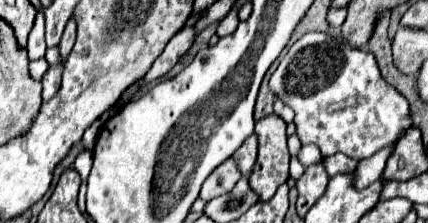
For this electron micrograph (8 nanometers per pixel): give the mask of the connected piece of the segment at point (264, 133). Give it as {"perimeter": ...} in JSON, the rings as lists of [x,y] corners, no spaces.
{"perimeter":[[[271,114],[255,124],[259,136],[259,158],[249,176],[249,188],[261,202],[273,198],[277,188],[289,178],[289,150],[287,150],[287,124]]]}

